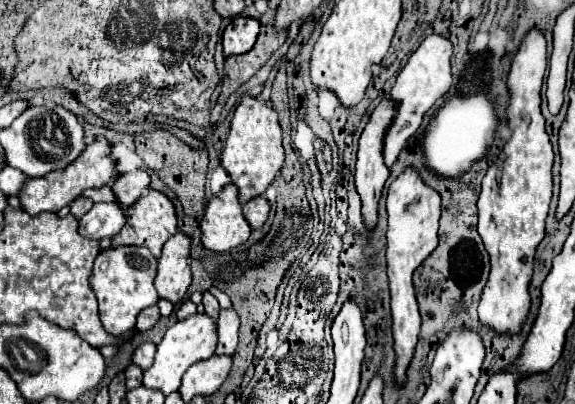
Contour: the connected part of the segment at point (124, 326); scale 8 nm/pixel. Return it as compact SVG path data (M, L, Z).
M119 246L119 248L107 248L97 256L91 284L99 302L101 324L109 334L121 336L127 330L135 328L137 314L143 308L159 302L157 290L153 286L155 270L157 270L157 258L147 248Z

